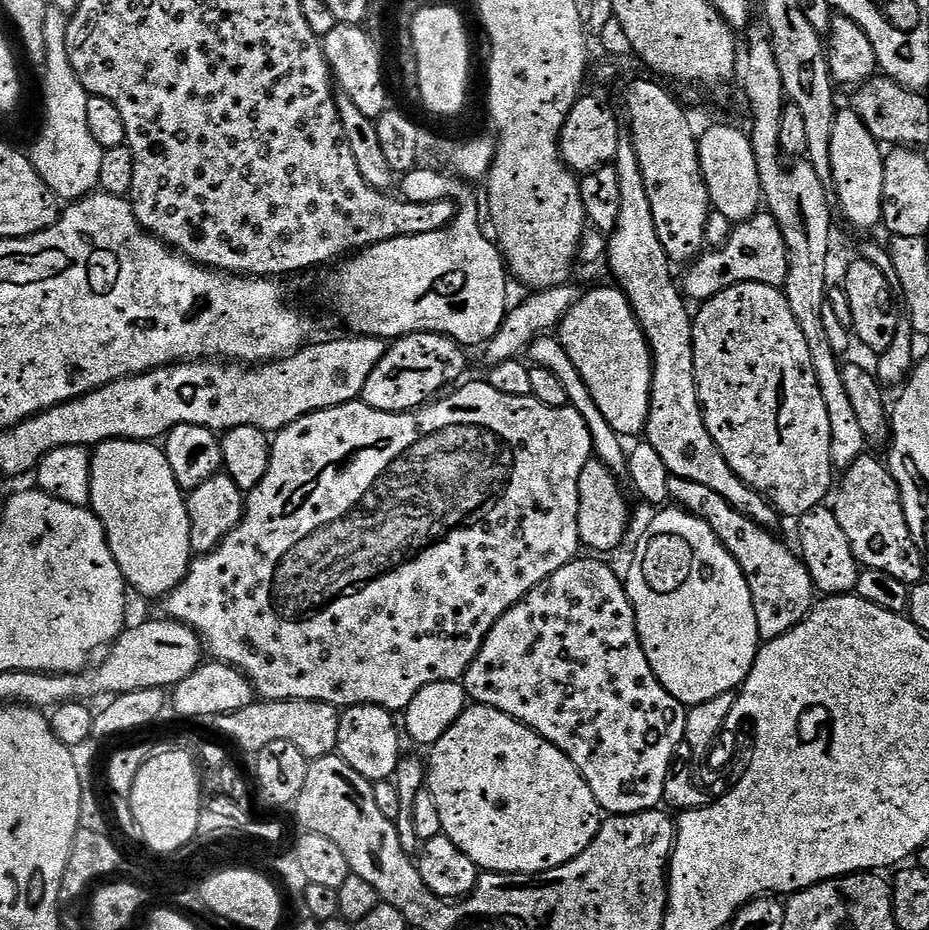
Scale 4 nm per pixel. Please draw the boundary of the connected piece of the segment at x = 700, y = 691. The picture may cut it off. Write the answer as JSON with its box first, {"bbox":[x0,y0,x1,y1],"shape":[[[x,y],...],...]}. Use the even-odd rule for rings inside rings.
{"bbox":[626,506,762,706],"shape":[[[668,506],[657,512],[660,513],[648,524],[648,532],[652,537],[649,538],[648,545],[645,546],[640,560],[634,561],[629,566],[628,576],[626,575],[628,597],[636,615],[636,629],[640,635],[642,650],[652,667],[652,673],[658,678],[658,682],[662,682],[665,690],[679,704],[691,706],[702,702],[710,702],[710,698],[718,698],[718,694],[736,692],[743,685],[744,679],[748,677],[750,670],[754,666],[756,653],[762,647],[762,641],[758,634],[758,618],[754,614],[754,598],[750,594],[748,579],[742,574],[742,566],[738,566],[738,562],[730,554],[730,550],[726,550],[726,546],[718,538],[718,534],[714,534],[714,530],[705,520],[698,518],[693,512],[684,511],[679,506]]]}

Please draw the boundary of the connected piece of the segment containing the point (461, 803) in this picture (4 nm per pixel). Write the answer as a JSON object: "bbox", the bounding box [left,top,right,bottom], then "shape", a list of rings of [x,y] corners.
{"bbox":[426,703,601,874],"shape":[[[473,703],[464,709],[464,713],[456,719],[454,726],[450,726],[450,730],[446,730],[446,734],[442,734],[442,738],[438,738],[438,742],[431,745],[429,752],[432,753],[427,753],[426,756],[428,770],[426,788],[431,792],[435,804],[438,805],[438,814],[442,817],[442,833],[450,838],[450,842],[454,842],[454,846],[458,846],[458,850],[462,850],[462,854],[466,854],[466,858],[470,858],[470,862],[474,862],[477,868],[484,872],[510,872],[513,874],[549,872],[552,868],[562,866],[573,860],[578,854],[582,854],[582,850],[586,850],[590,846],[590,842],[596,836],[596,831],[600,829],[601,806],[594,798],[586,778],[582,778],[582,774],[574,766],[574,762],[570,762],[570,758],[566,754],[562,754],[562,750],[558,746],[554,746],[548,740],[543,740],[533,728],[528,728],[522,722],[518,722],[498,710],[488,708],[484,704]]]}

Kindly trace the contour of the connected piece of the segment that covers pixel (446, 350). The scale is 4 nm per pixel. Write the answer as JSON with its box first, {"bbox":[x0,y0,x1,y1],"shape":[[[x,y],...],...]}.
{"bbox":[362,332,468,412],"shape":[[[415,332],[391,341],[382,362],[374,366],[374,374],[366,378],[366,386],[362,393],[363,403],[369,404],[379,412],[410,412],[423,408],[433,397],[445,391],[444,383],[455,385],[461,379],[459,376],[463,374],[464,367],[468,364],[464,352],[465,349],[456,341],[451,340],[449,336],[439,336],[437,332]]]}

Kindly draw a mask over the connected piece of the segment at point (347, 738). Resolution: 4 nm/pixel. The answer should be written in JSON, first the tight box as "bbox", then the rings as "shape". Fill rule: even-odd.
{"bbox":[336,704,402,782],"shape":[[[359,704],[341,711],[336,752],[347,764],[354,766],[362,778],[373,782],[392,780],[402,755],[400,736],[402,740],[397,717],[388,709],[373,704]]]}

